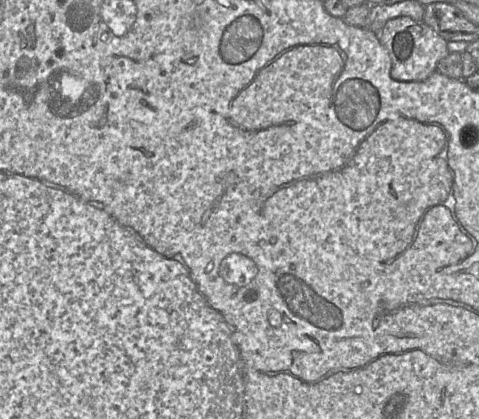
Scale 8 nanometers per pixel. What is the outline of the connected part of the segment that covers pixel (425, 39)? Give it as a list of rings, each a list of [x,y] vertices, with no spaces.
[[[403,16],[386,22],[379,34],[381,44],[391,59],[391,77],[397,81],[424,81],[436,71],[438,62],[450,52],[447,41],[423,21]]]

